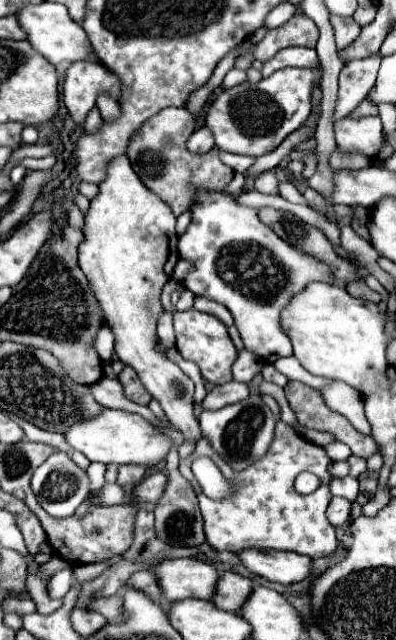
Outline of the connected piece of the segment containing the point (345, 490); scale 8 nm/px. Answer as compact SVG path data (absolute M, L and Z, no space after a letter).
M351 476L333 478L331 492L333 492L333 496L341 496L341 498L347 498L349 502L355 502L359 496L359 482L357 482L357 478L351 478Z

